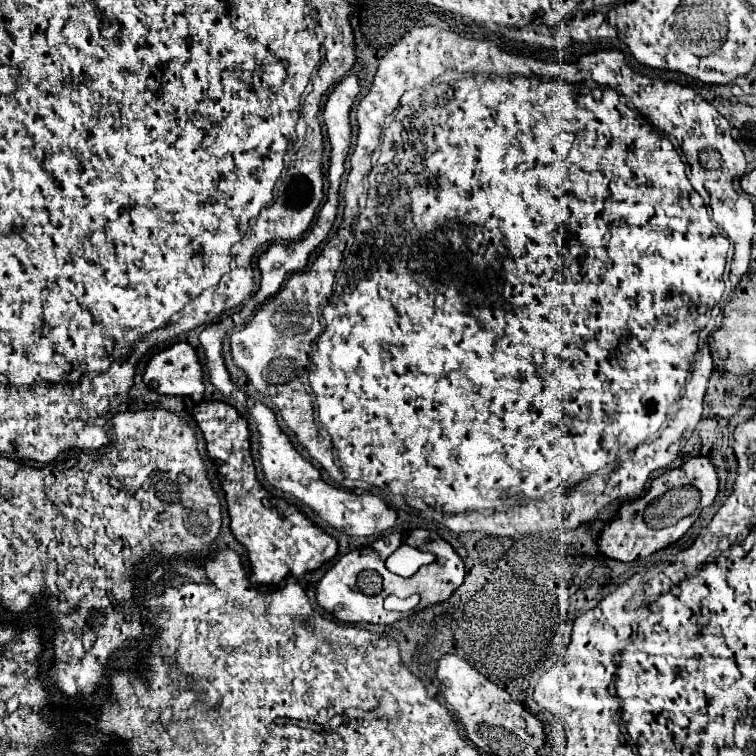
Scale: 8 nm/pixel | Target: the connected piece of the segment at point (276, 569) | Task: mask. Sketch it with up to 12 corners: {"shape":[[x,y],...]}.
{"shape":[[193,404],[251,582],[317,570],[337,540],[255,476],[247,420]]}

